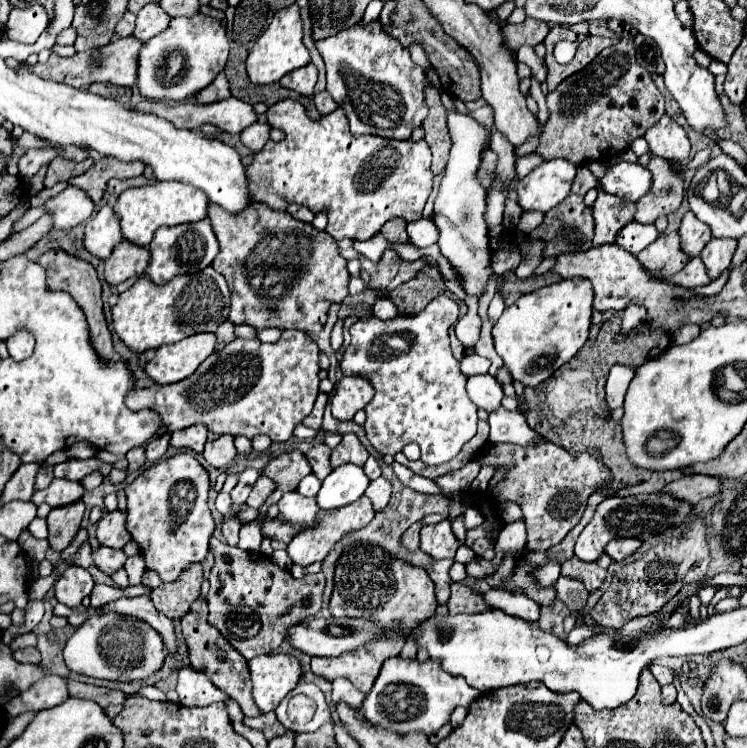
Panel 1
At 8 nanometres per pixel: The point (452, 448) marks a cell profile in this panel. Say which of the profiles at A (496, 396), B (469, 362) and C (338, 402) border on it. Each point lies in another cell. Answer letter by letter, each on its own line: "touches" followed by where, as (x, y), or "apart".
A: touches (468, 394)
B: touches (462, 371)
C: touches (369, 380)

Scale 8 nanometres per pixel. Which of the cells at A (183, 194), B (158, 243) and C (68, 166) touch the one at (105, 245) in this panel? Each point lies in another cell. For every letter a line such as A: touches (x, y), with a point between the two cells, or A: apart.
A: touches (119, 218)
B: apart
C: apart

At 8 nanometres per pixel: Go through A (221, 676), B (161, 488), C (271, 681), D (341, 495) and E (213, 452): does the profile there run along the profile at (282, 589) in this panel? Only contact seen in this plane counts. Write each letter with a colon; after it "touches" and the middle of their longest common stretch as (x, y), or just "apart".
A: touches (221, 633)
B: touches (209, 543)
C: touches (260, 654)
D: apart
E: apart

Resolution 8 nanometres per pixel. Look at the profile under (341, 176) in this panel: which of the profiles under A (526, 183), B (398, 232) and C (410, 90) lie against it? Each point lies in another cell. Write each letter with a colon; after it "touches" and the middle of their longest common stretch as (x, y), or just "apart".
A: apart
B: touches (391, 219)
C: touches (367, 133)

